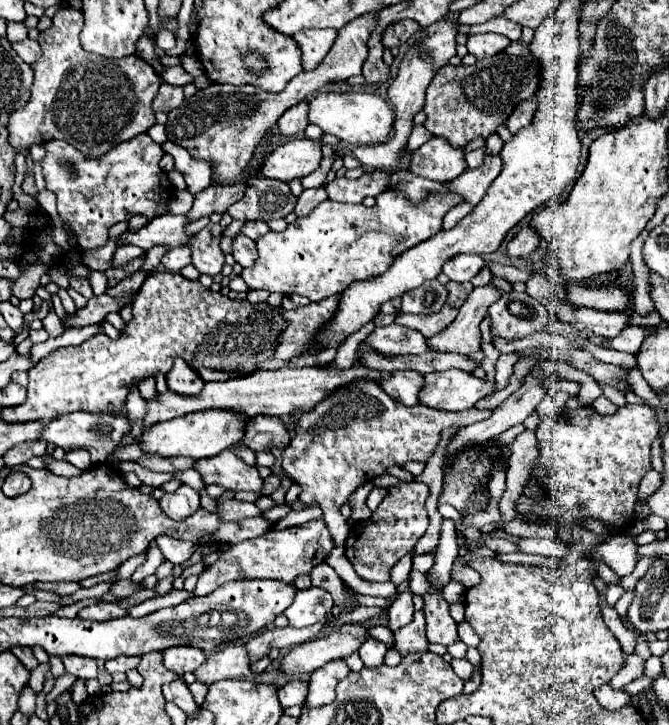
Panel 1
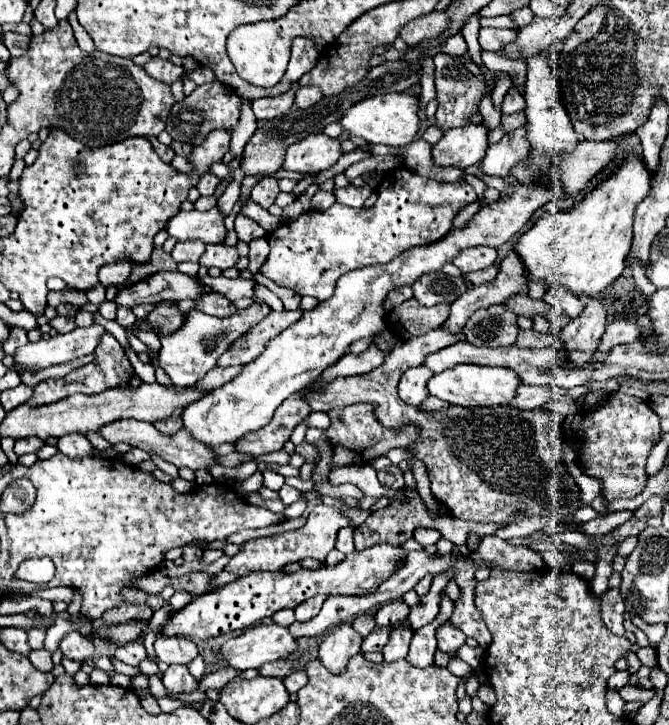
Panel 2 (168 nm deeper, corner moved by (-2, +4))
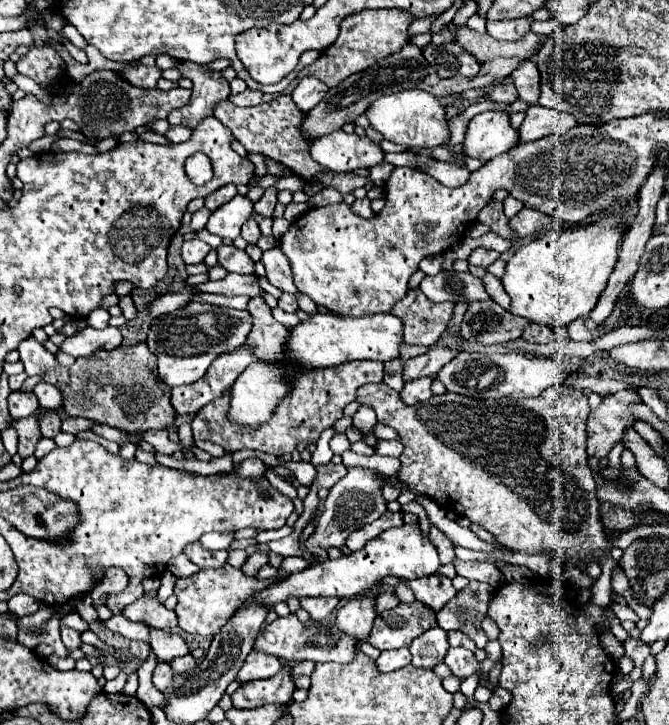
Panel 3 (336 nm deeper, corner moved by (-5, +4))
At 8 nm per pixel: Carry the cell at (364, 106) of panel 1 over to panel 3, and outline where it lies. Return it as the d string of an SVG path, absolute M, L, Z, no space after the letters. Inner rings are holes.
M404 90L378 98L368 110L366 118L370 126L386 140L410 146L410 148L436 148L448 140L448 120L444 104L424 90Z

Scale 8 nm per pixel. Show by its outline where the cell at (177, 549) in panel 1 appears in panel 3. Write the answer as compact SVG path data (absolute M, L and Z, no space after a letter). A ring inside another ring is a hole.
M198 542L188 544L184 548L184 554L198 566L198 568L220 568L226 564L228 558L228 550L218 550L218 552L210 552L204 550Z

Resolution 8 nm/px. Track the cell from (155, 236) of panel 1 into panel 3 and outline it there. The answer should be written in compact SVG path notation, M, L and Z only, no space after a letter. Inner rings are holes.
M236 194L230 202L222 204L210 214L206 230L220 238L234 240L240 236L240 228L250 218L250 214L252 214L252 202L246 196Z

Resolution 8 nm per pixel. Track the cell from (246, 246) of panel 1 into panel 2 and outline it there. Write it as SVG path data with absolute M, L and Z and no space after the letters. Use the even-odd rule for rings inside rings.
M261 238L261 240L253 240L249 248L251 248L249 250L249 270L253 274L259 274L261 266L265 264L265 258L269 256L269 244L265 238Z

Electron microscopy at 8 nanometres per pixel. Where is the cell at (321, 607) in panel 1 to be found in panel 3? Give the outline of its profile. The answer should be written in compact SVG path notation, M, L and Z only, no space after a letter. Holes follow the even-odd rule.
M304 598L304 602L300 602L300 608L304 608L314 620L324 620L332 614L338 602L338 598Z

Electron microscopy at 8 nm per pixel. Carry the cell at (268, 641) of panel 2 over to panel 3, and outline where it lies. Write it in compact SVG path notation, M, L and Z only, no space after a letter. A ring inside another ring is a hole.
M290 614L286 618L276 618L272 624L268 624L256 638L254 650L272 654L280 658L282 662L302 662L302 660L312 660L312 662L350 662L356 654L356 642L352 638L344 638L334 628L334 614L328 616L326 620L316 622L314 626L304 626L298 622L296 614Z

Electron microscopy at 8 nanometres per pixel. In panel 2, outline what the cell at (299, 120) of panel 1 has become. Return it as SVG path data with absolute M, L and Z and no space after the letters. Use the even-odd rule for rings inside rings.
M301 86L295 92L295 104L297 108L311 108L313 104L317 104L321 100L323 92L317 90L317 86Z

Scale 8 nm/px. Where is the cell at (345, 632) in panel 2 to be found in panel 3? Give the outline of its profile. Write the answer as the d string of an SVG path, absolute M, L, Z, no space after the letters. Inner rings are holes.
M374 594L372 598L356 598L356 602L346 602L336 614L336 628L354 638L358 644L366 642L376 616L374 602Z

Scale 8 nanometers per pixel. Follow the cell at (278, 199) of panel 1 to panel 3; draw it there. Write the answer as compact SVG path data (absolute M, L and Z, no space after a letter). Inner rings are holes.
M272 186L272 188L266 188L266 192L264 192L264 196L254 204L254 210L258 212L258 214L262 214L262 216L272 216L272 212L274 212L274 206L276 206L276 196L278 196L278 190Z

